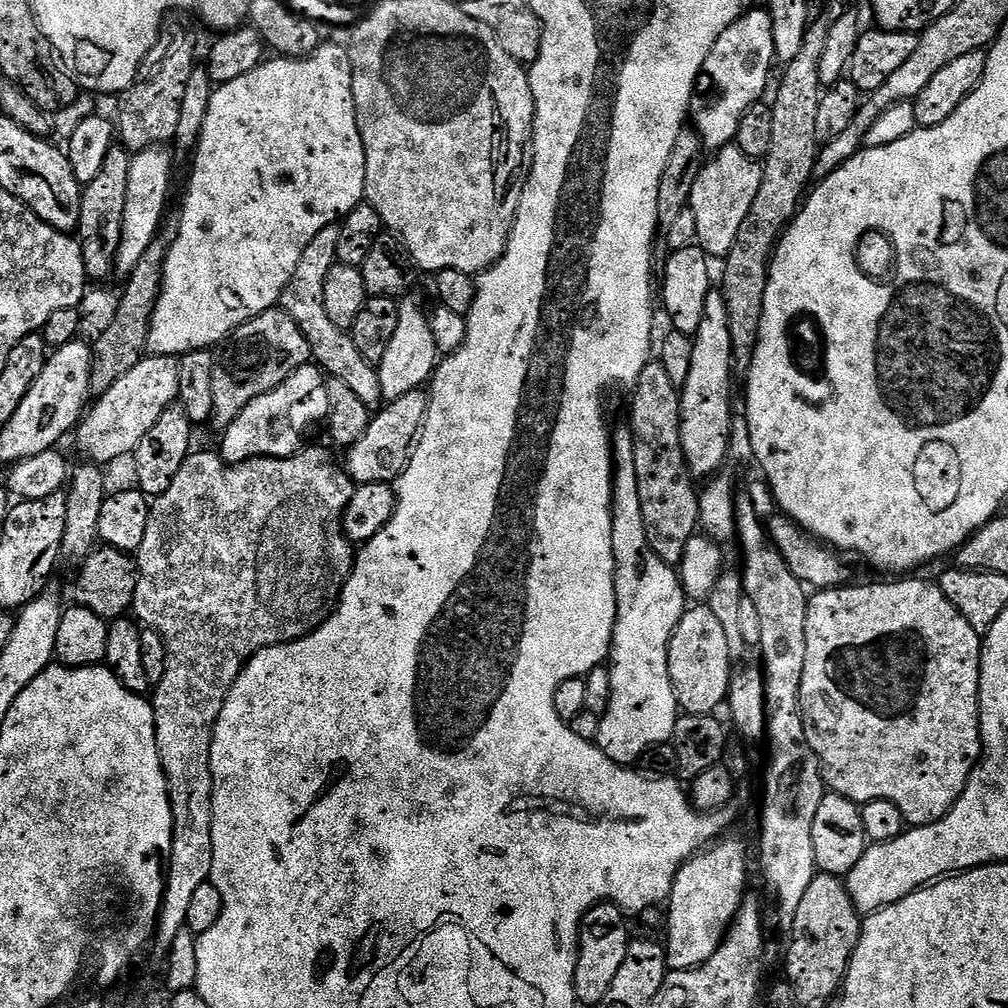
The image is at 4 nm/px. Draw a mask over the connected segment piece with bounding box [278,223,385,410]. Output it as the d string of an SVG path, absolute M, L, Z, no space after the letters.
M335 223L318 230L318 234L314 234L310 246L306 246L306 250L302 250L298 270L294 270L286 290L280 296L278 307L281 312L294 318L294 322L298 326L298 330L302 330L306 342L310 342L312 360L331 379L346 382L346 386L350 386L350 390L354 390L354 394L358 394L358 398L362 398L362 403L369 410L376 410L385 403L377 365L362 358L362 354L358 354L358 346L354 346L351 335L338 330L338 326L334 326L334 322L330 322L324 305L326 302L326 278L330 275L332 267L338 263L336 255L338 254L339 229L339 223Z

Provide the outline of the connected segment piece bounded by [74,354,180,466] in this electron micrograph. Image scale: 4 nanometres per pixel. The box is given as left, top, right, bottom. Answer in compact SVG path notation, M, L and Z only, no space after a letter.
M145 355L134 366L110 386L110 390L99 393L100 400L87 409L75 429L76 444L80 447L81 457L91 463L108 466L111 460L120 460L124 455L135 453L136 448L146 438L150 426L162 418L167 408L171 408L180 398L180 362L175 356Z

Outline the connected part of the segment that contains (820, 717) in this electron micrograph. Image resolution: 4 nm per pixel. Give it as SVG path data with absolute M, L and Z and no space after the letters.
M916 578L857 588L821 588L811 593L800 705L825 785L861 806L871 800L894 802L909 825L919 826L944 819L980 763L982 638L950 606L939 583L912 579Z

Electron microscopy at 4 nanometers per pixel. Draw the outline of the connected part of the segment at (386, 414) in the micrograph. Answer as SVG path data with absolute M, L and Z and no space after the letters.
M417 390L387 401L373 415L370 426L352 448L347 449L346 471L357 485L394 482L404 472L409 455L428 417L428 392Z

